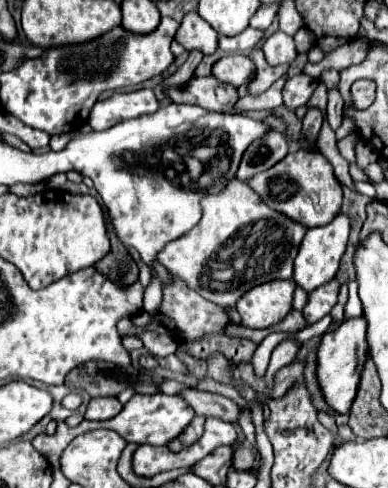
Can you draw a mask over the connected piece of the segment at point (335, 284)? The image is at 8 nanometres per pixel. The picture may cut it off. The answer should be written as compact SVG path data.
M331 279L331 281L327 281L327 285L321 285L309 293L309 301L303 307L303 315L309 325L313 325L319 319L323 319L325 315L329 315L329 311L337 303L339 287L341 287L341 283L337 279Z

